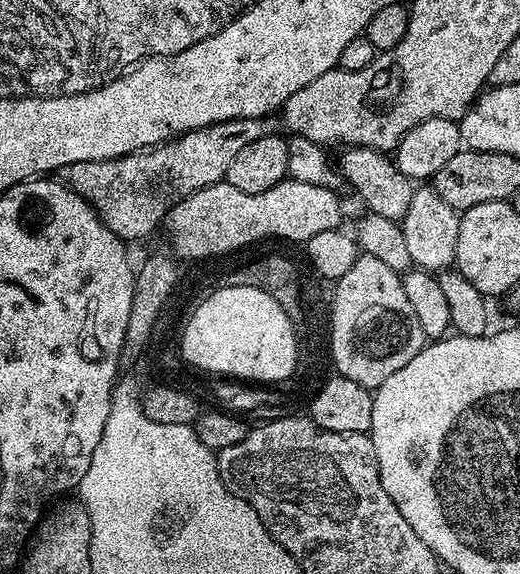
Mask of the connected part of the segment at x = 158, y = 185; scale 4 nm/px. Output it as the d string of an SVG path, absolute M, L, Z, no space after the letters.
M238 118L225 120L205 128L197 128L193 132L185 132L170 142L163 142L149 150L138 150L135 154L126 154L120 158L109 160L89 160L81 164L69 164L63 167L61 174L66 185L77 193L98 212L100 220L121 239L147 238L171 213L180 200L215 182L224 181L229 172L229 164L245 148L245 144L253 144L253 140L261 140L261 136L272 133L267 118Z

